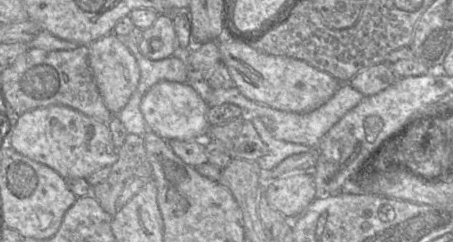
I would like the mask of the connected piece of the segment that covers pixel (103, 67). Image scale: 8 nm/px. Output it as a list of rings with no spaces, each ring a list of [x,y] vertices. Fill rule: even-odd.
[[[110,33],[88,45],[88,64],[104,104],[112,114],[119,113],[139,83],[136,58],[116,34]]]

